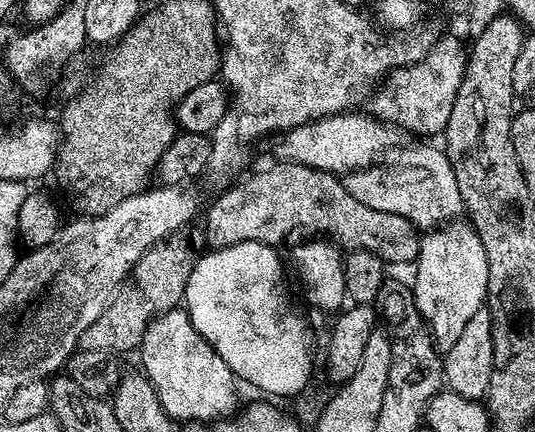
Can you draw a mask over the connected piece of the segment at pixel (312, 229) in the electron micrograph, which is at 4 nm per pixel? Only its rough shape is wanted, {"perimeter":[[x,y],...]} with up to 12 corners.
{"perimeter":[[278,161],[205,206],[210,249],[333,241],[387,266],[419,230],[335,174]]}

